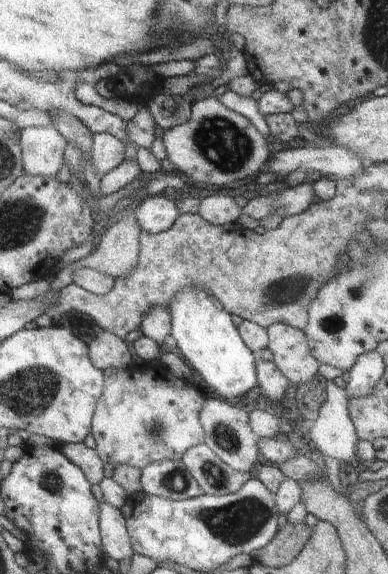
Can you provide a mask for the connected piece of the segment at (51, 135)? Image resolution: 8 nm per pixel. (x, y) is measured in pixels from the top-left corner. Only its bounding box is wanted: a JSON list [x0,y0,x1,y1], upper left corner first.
[22,127,68,176]

